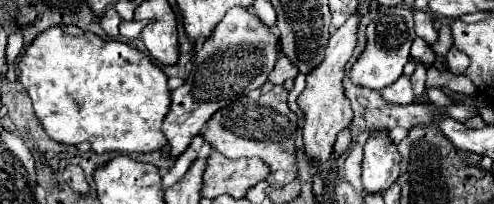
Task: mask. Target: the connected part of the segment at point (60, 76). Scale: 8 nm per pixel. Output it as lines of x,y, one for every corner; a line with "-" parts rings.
60,25
38,35
36,41
32,41
32,45
20,57
18,67
20,83
32,97
36,117
54,141
64,145
78,145
88,141
96,153
150,153
160,151
166,145
166,137
160,131
160,125
170,107
168,77
150,61
148,55
136,47
114,39
102,39
72,25

